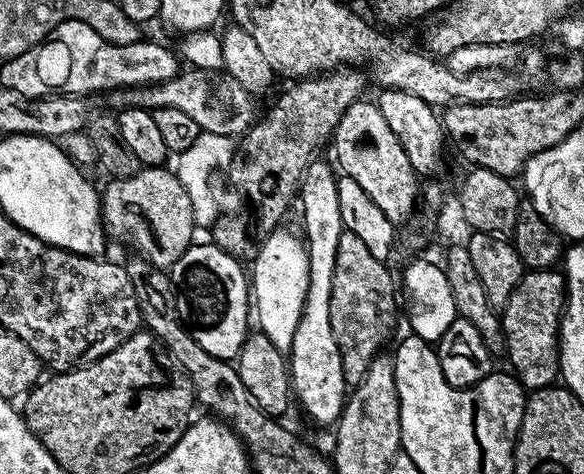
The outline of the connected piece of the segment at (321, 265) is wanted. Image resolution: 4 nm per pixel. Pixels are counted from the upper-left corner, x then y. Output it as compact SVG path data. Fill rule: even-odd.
M314 161L310 163L305 174L301 176L299 188L299 204L301 203L301 219L305 222L303 240L308 247L310 277L309 287L306 289L305 304L302 307L302 317L295 329L293 348L287 355L289 381L292 394L301 402L301 407L317 423L336 424L341 417L341 410L345 408L347 398L347 384L343 377L343 361L339 357L339 345L335 341L335 333L331 333L331 281L335 277L335 253L339 247L339 237L343 230L341 214L339 213L338 176L334 168L325 163Z

